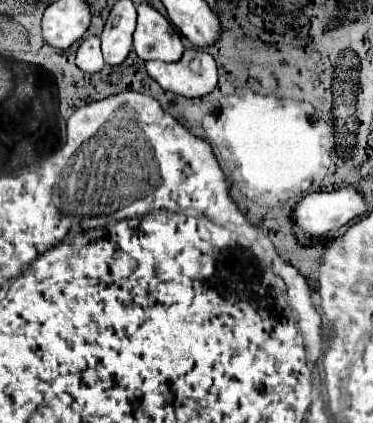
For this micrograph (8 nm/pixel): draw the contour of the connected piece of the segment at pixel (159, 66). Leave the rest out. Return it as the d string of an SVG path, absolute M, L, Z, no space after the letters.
M185 49L183 57L175 63L165 63L165 61L147 61L145 63L147 73L165 89L183 97L203 97L211 93L217 85L217 65L215 59L203 51L203 49Z

